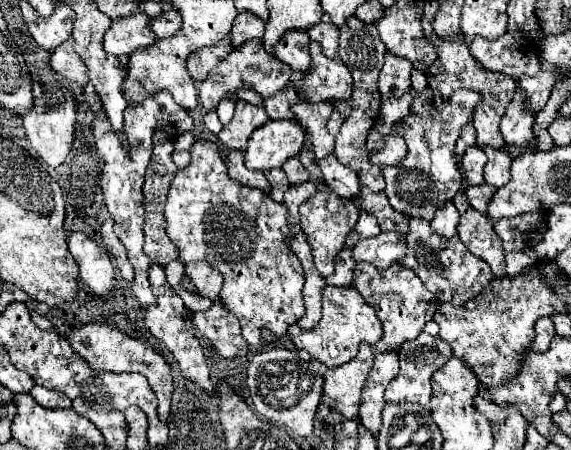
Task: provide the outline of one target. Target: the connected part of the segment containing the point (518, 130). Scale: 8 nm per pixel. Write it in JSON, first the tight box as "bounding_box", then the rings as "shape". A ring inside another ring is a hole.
{"bounding_box":[500,88,536,148],"shape":[[[516,88],[516,94],[512,102],[506,108],[506,114],[500,122],[500,132],[506,140],[506,144],[516,144],[516,146],[532,146],[536,148],[534,134],[532,134],[532,124],[534,124],[536,114],[526,108],[526,96],[522,88]]]}

